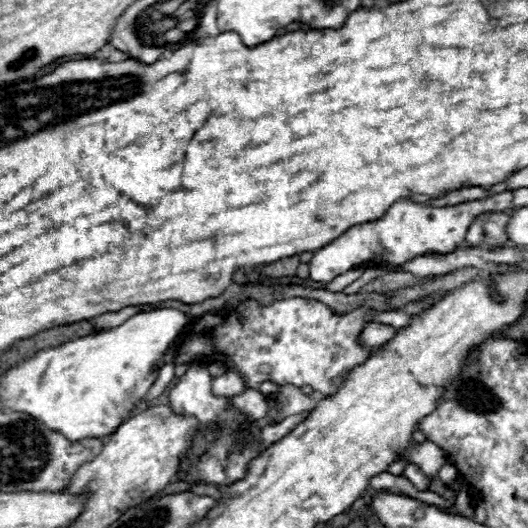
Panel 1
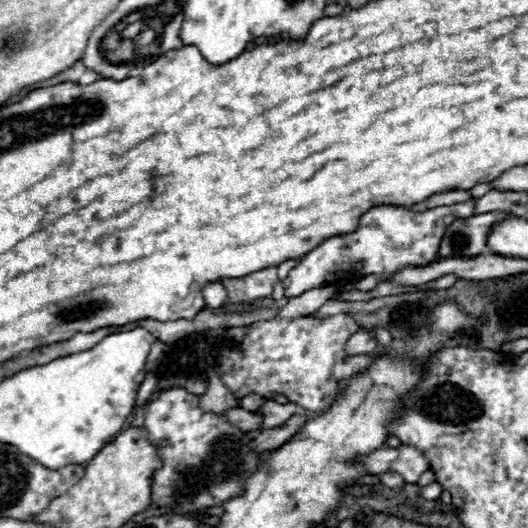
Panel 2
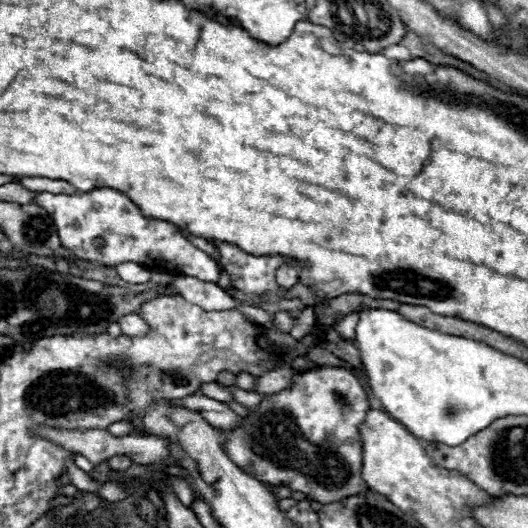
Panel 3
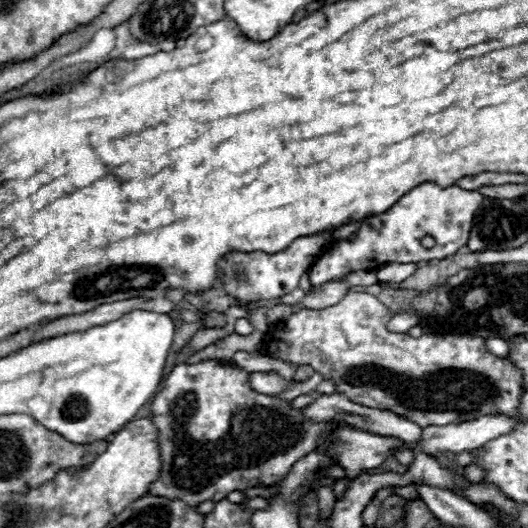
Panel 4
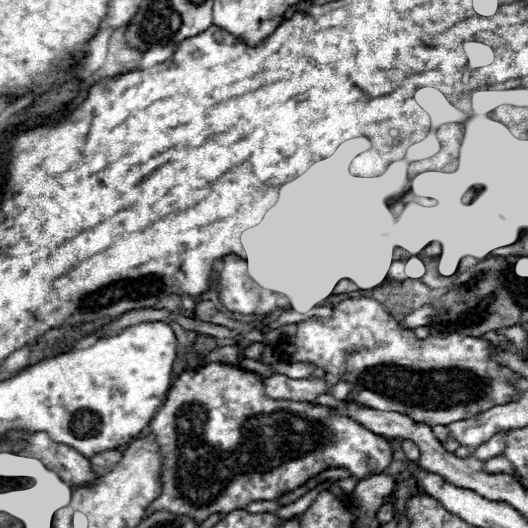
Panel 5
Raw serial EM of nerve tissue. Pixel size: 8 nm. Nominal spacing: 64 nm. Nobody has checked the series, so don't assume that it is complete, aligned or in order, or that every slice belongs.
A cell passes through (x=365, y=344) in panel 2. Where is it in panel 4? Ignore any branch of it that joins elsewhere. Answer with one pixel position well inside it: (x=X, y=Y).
(x=401, y=323)

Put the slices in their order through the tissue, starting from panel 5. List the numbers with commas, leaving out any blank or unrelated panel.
5, 4, 3, 2, 1

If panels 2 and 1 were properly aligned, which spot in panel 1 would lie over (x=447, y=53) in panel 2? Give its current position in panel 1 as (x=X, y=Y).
(x=482, y=44)

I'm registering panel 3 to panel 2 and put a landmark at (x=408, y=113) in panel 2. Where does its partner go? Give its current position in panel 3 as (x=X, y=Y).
(x=86, y=102)

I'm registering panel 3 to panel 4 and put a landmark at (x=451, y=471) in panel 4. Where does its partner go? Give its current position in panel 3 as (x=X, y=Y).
(x=76, y=471)

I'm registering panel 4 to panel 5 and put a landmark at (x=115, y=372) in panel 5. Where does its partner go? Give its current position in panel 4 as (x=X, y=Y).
(x=109, y=356)

